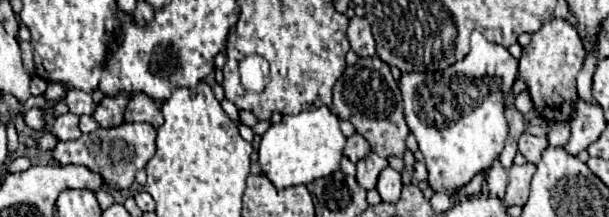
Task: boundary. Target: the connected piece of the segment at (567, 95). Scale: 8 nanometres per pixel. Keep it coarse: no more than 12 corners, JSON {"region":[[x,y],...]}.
{"region":[[548,20],[522,50],[520,78],[550,122],[570,118],[584,46]]}

